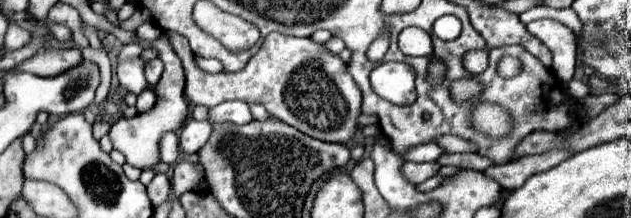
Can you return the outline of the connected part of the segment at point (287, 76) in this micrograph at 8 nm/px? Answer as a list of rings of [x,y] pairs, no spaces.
[[[162,31],[181,59],[187,85],[185,97],[195,105],[215,107],[223,101],[245,101],[263,105],[279,121],[297,127],[301,133],[331,141],[345,143],[357,131],[357,117],[361,115],[361,89],[347,71],[347,63],[313,39],[297,39],[283,33],[265,37],[261,49],[251,57],[241,73],[207,73],[199,69],[188,40],[176,32]]]

